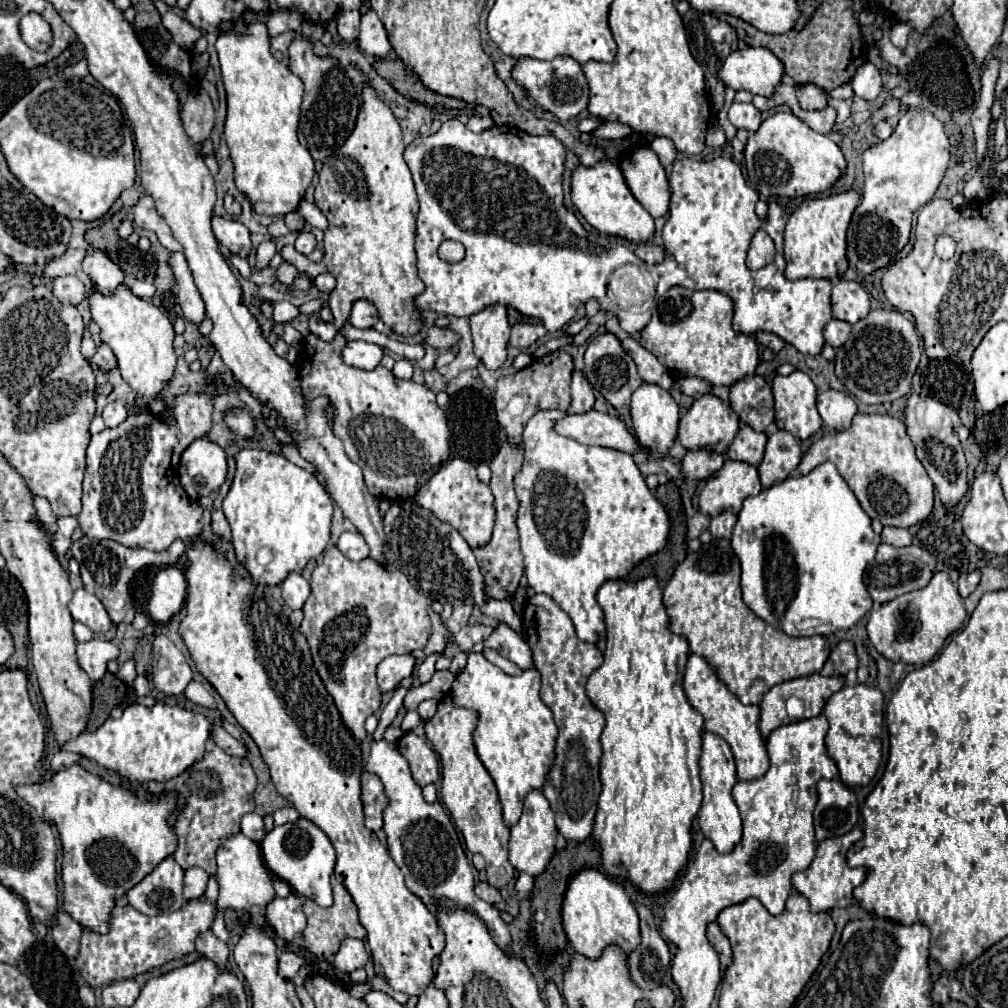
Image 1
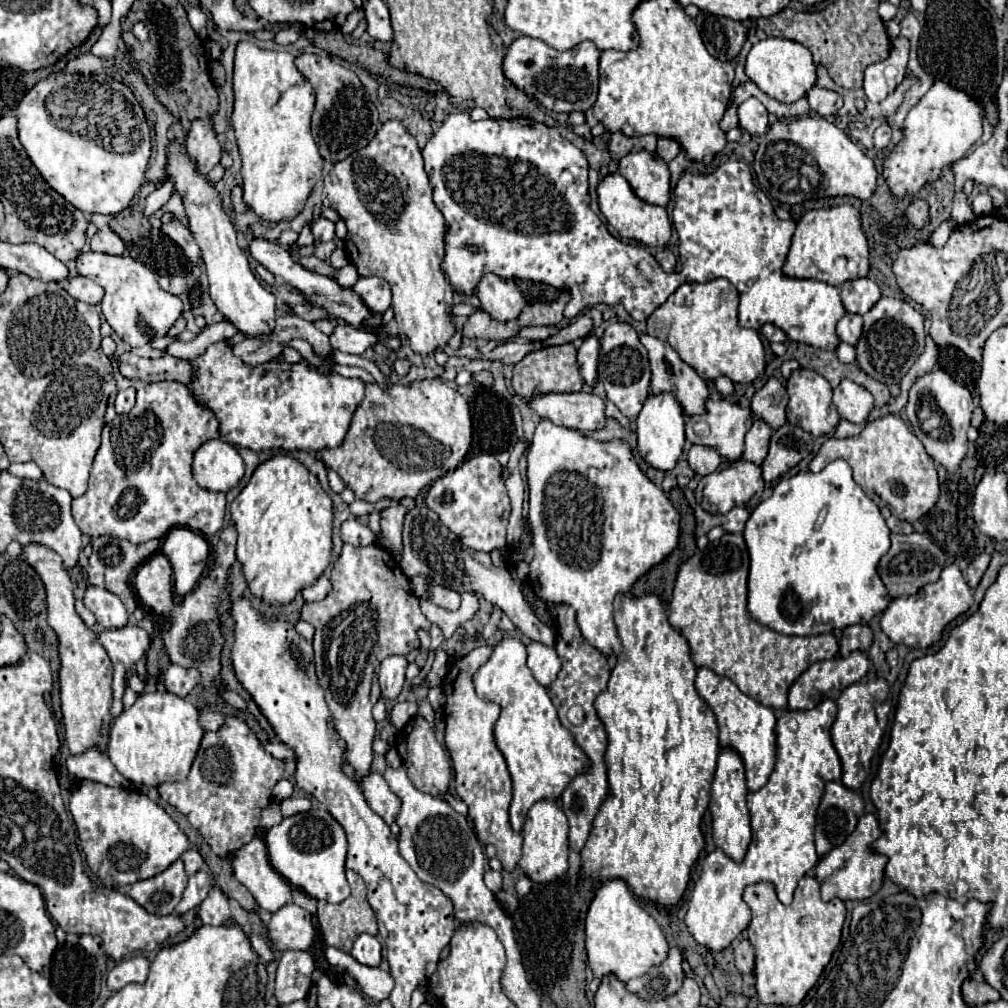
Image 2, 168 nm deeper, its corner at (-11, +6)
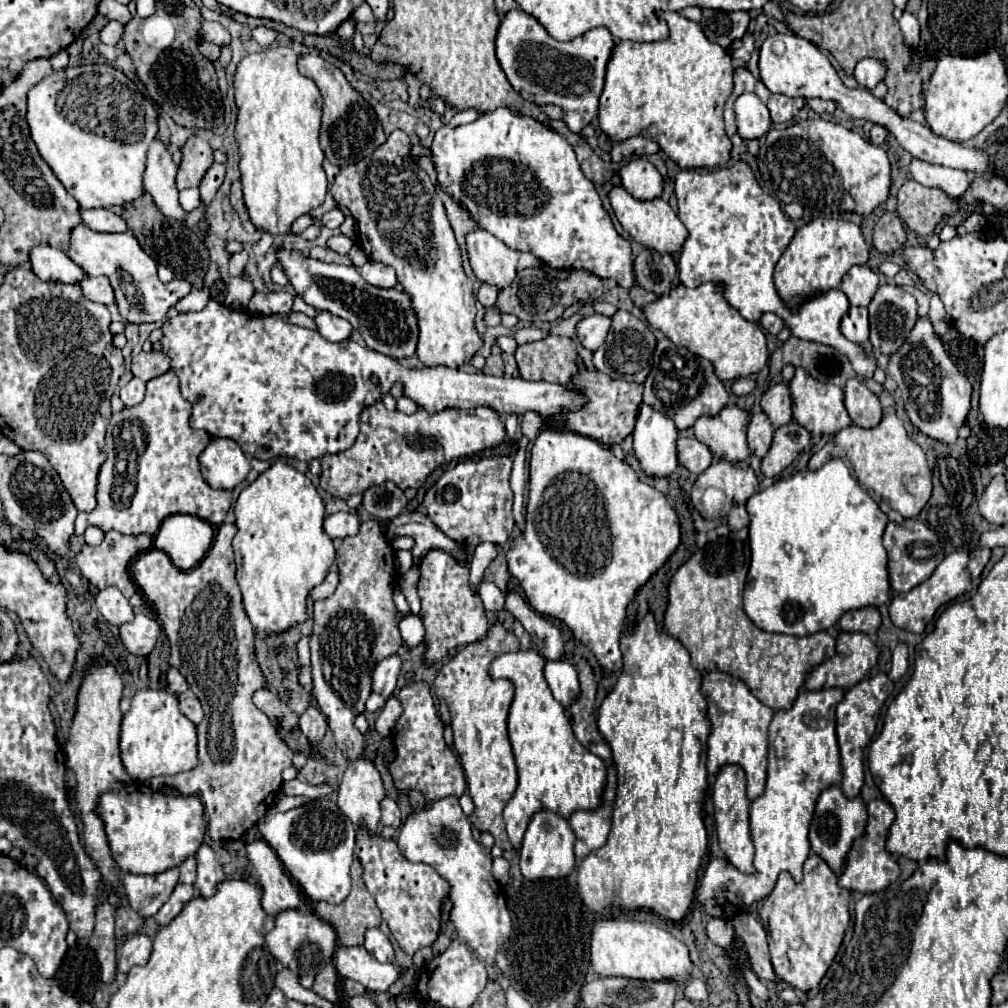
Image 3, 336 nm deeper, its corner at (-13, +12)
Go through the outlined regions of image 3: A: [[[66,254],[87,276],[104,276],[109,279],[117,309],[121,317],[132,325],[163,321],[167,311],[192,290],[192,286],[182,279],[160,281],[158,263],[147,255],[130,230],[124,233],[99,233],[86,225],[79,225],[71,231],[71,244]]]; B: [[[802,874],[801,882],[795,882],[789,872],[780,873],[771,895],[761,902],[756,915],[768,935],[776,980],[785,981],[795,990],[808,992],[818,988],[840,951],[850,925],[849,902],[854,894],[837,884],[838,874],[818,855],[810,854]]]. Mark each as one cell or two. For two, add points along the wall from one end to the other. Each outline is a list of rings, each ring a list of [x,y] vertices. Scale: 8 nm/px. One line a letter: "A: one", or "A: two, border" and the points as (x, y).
A: one
B: one

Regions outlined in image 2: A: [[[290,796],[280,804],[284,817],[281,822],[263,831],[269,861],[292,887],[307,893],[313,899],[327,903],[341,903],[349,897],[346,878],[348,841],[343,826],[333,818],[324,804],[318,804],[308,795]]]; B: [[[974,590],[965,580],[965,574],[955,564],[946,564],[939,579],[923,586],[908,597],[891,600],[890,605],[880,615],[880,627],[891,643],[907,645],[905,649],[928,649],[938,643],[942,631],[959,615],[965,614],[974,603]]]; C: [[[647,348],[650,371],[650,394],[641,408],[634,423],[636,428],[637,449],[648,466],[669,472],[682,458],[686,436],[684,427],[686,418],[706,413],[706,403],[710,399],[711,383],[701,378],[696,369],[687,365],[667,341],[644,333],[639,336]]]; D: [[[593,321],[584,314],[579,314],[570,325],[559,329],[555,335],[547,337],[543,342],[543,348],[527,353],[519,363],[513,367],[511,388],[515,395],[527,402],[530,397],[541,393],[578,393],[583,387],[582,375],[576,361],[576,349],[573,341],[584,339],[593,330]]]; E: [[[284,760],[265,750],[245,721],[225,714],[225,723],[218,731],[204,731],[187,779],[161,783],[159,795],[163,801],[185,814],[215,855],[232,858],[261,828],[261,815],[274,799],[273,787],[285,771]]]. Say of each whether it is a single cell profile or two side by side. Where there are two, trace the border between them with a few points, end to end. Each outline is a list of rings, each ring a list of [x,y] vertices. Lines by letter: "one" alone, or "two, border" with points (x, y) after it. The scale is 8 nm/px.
A: two, border (313, 801), (307, 810), (284, 817)
B: one
C: two, border (650, 394), (670, 392), (679, 403), (682, 413), (686, 417)
D: two, border (571, 344), (566, 342), (543, 346)
E: one

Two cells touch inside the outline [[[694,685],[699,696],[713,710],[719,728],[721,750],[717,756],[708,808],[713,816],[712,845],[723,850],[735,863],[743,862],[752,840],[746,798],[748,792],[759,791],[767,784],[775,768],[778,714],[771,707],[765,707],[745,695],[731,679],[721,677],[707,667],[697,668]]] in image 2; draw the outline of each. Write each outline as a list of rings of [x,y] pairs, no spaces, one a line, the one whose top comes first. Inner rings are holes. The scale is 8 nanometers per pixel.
[[[707,667],[697,668],[694,685],[699,696],[706,701],[715,714],[719,728],[720,748],[736,751],[745,767],[748,792],[759,791],[767,784],[775,768],[775,724],[778,714],[771,707],[765,707],[755,699],[751,699],[749,695],[745,695],[731,679],[721,677]]]
[[[721,749],[717,756],[715,776],[711,783],[709,811],[713,816],[713,847],[723,850],[735,863],[743,862],[752,840],[749,821],[749,808],[746,805],[748,790],[746,787],[745,767],[739,755],[733,749]]]

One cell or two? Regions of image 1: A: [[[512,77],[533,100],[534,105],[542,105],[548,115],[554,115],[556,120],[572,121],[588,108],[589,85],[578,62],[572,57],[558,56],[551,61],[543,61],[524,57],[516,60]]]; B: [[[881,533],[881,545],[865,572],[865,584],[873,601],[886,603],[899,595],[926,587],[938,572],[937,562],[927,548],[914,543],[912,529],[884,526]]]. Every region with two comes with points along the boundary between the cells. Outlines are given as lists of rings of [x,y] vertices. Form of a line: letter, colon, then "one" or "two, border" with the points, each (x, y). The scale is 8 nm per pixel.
A: one
B: two, border (881, 543), (885, 542), (898, 547), (913, 544)

